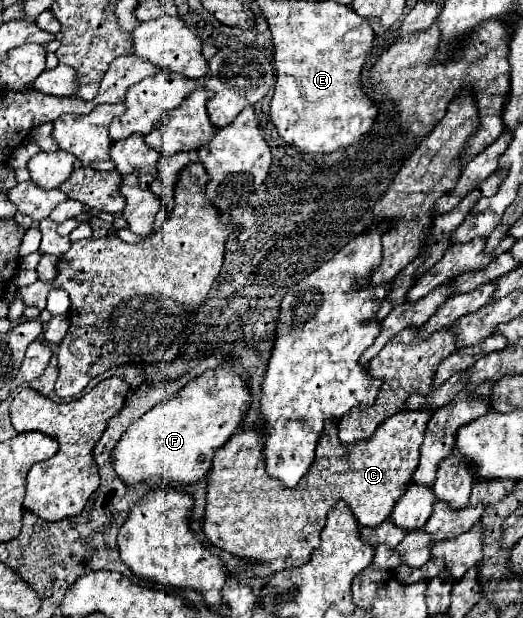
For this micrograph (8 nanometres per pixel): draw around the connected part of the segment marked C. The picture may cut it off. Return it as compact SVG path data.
M429 409L399 411L397 415L383 421L369 439L363 439L351 445L343 445L339 441L337 421L329 421L325 425L323 439L319 439L317 455L311 469L293 489L281 487L279 479L267 475L263 455L263 445L265 445L263 431L261 429L235 431L231 439L221 449L215 451L213 467L209 471L207 507L205 507L205 521L203 521L203 531L207 539L223 551L235 553L239 557L251 557L257 563L253 567L253 575L267 577L281 569L293 569L293 567L305 565L311 559L311 553L319 545L319 533L325 525L327 513L341 499L347 501L347 505L360 526L381 525L383 519L391 515L395 503L401 499L401 495L407 491L411 483L413 471L417 469L417 463L419 463L419 447L423 445L423 435L425 435L429 419L431 419Z

